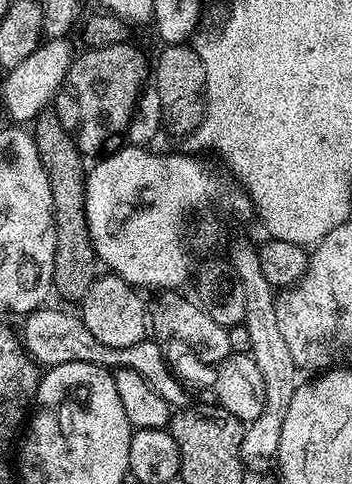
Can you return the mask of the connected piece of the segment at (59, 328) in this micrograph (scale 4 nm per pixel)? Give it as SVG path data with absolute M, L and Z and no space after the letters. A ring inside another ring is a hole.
M41 307L27 314L24 318L21 344L28 356L39 366L52 368L62 363L86 362L94 363L107 369L130 369L137 371L154 388L154 391L165 399L174 409L185 408L188 404L188 392L185 386L175 379L164 358L163 348L152 339L139 341L131 347L106 347L87 330L83 320L75 313L66 313L58 309ZM186 391L186 392L185 392Z

